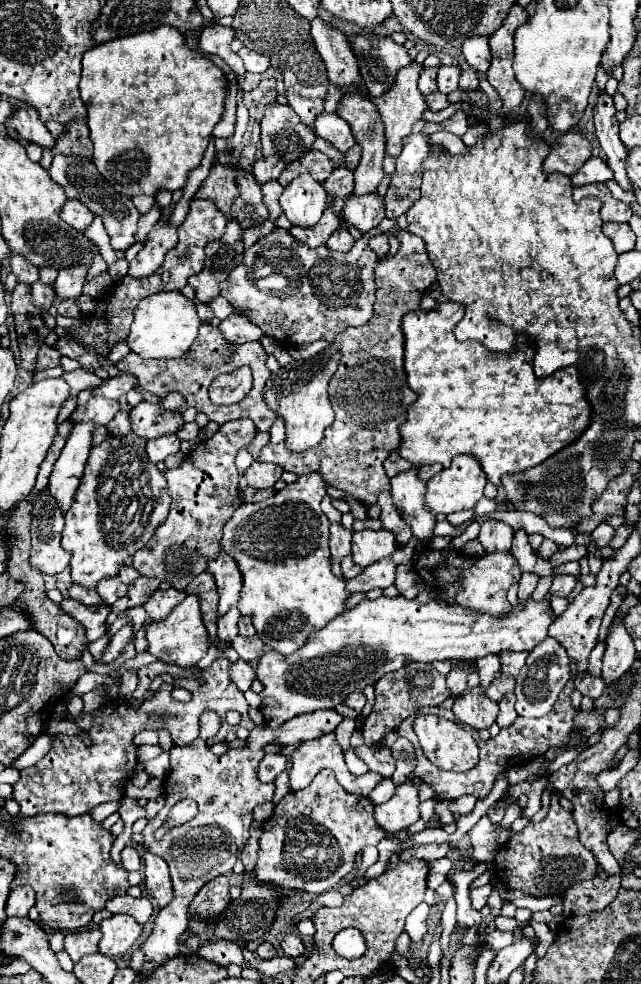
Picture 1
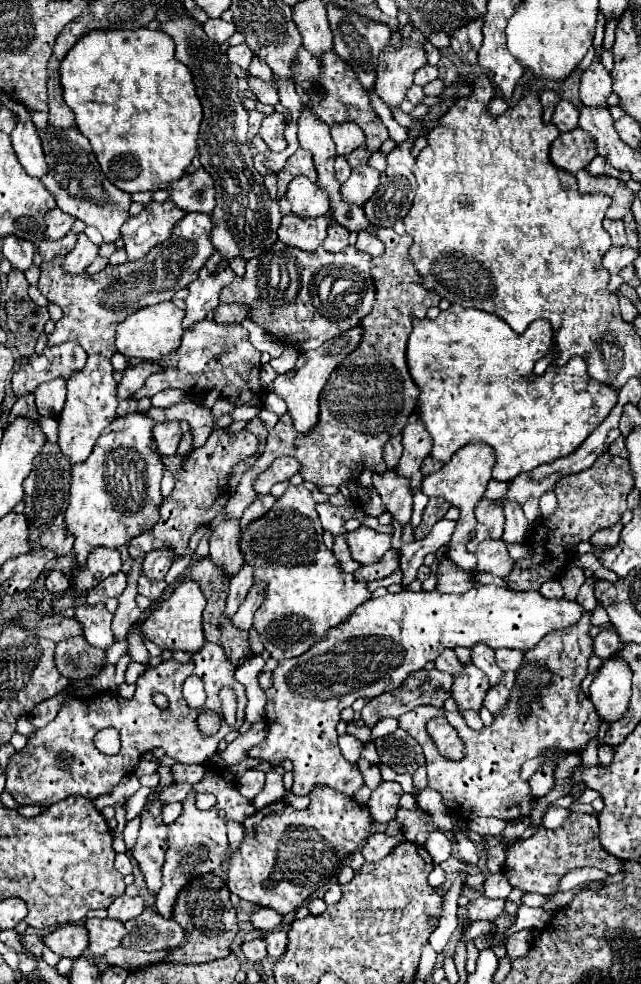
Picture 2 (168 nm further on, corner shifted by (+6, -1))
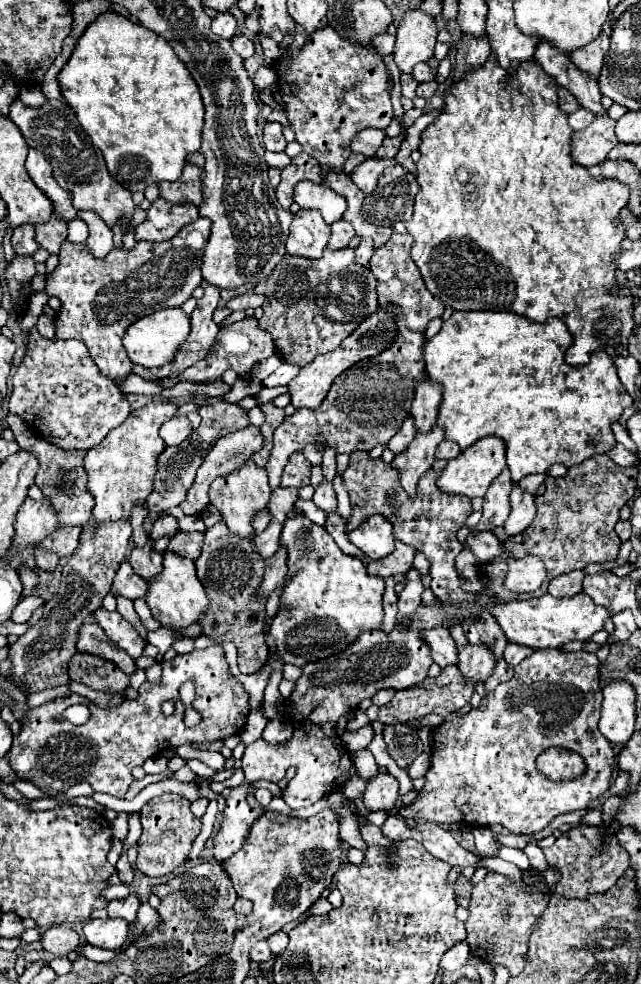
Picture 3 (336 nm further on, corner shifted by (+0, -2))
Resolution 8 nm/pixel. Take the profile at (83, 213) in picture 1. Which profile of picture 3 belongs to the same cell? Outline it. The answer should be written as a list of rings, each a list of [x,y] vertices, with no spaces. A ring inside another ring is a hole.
[[[51,217],[47,223],[37,225],[35,231],[35,241],[39,243],[39,247],[55,255],[59,253],[59,247],[65,241],[65,237],[67,237],[67,223],[59,221],[57,217]]]

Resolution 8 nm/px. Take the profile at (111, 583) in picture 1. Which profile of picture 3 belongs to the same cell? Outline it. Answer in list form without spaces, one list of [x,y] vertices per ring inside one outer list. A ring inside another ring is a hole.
[[[123,561],[115,575],[111,593],[119,593],[127,599],[137,599],[147,593],[147,583],[143,577],[137,577],[137,573],[133,573],[133,567],[129,565],[129,561]]]

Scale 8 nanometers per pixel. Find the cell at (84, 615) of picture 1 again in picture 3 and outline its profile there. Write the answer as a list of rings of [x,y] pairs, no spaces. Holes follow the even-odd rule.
[[[103,607],[93,611],[95,621],[103,627],[103,631],[107,633],[107,637],[117,643],[121,649],[125,649],[133,659],[143,655],[143,647],[145,647],[145,639],[135,631],[135,627],[125,621],[117,611],[105,611]]]

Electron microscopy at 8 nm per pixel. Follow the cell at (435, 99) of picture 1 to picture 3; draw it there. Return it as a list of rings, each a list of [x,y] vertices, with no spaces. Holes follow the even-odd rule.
[[[401,73],[401,93],[403,93],[403,97],[407,97],[407,99],[415,99],[415,89],[417,89],[417,79],[409,73]]]

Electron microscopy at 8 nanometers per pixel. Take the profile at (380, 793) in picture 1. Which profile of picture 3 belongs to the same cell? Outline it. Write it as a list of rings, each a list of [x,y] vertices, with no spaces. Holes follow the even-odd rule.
[[[369,749],[355,751],[353,753],[353,763],[355,763],[355,767],[357,767],[357,771],[359,771],[359,775],[363,779],[371,779],[371,777],[375,777],[379,773],[379,765],[375,763],[375,759],[373,759]]]

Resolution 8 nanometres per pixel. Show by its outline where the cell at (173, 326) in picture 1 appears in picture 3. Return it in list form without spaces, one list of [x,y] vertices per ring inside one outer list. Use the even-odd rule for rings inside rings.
[[[181,307],[161,309],[147,317],[137,319],[133,325],[129,325],[129,329],[123,335],[123,347],[125,347],[131,363],[151,369],[151,367],[159,367],[159,365],[173,361],[177,347],[187,339],[187,335],[189,335],[189,315]]]

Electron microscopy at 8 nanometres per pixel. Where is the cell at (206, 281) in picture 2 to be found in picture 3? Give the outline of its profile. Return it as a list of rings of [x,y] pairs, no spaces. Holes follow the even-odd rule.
[[[205,285],[205,295],[197,301],[195,311],[191,313],[191,333],[185,343],[177,349],[173,359],[173,371],[181,373],[183,369],[195,365],[209,355],[209,349],[215,345],[219,327],[213,323],[213,311],[219,305],[219,291],[215,285]]]

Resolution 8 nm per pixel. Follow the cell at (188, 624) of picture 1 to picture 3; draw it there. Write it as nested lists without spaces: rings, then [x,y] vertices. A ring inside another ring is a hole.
[[[173,551],[163,553],[163,569],[161,569],[161,573],[157,573],[157,577],[149,579],[147,585],[149,585],[149,589],[147,589],[145,601],[147,601],[153,617],[159,619],[163,627],[181,629],[191,623],[197,623],[199,617],[203,615],[205,607],[209,605],[205,589],[203,589],[201,581],[197,579],[195,563]]]

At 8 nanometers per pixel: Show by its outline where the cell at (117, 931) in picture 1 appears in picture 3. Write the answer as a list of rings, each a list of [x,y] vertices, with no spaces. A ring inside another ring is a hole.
[[[91,919],[83,925],[83,935],[87,943],[101,949],[119,949],[127,937],[127,925],[121,919]]]

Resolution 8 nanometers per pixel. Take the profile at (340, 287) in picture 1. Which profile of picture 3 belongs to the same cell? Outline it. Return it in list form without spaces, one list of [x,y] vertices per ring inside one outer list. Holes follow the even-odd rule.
[[[345,247],[341,251],[325,249],[321,259],[303,259],[303,257],[285,255],[281,263],[275,267],[273,275],[255,287],[257,293],[265,293],[267,297],[267,303],[263,305],[263,317],[259,319],[259,327],[271,333],[283,361],[297,367],[305,367],[315,359],[315,355],[337,349],[341,341],[351,331],[355,331],[363,319],[367,319],[371,313],[379,309],[377,291],[375,291],[377,281],[373,279],[373,273],[369,269],[355,265],[353,257],[355,253],[351,247]]]

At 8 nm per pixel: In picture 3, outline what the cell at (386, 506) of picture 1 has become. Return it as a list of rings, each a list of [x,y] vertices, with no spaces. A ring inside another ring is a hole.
[[[433,425],[433,429],[429,433],[417,433],[415,439],[409,443],[409,447],[395,455],[391,465],[395,469],[399,469],[401,485],[411,497],[415,493],[417,479],[433,465],[435,449],[443,439],[445,439],[445,435],[441,433],[441,429],[437,429],[437,425]]]

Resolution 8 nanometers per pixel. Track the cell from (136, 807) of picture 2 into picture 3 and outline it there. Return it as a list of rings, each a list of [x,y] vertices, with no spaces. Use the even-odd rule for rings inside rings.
[[[131,813],[131,815],[129,815],[129,833],[127,833],[125,841],[123,841],[123,851],[129,851],[131,847],[135,847],[137,841],[139,841],[139,837],[141,837],[139,813]]]

